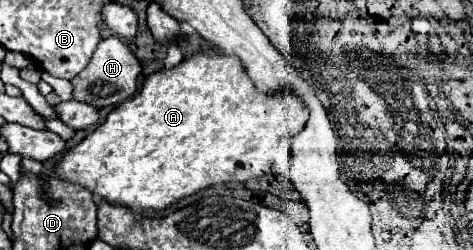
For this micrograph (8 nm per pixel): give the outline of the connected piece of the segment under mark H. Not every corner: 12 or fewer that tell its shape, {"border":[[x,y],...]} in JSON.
{"border":[[105,38],[71,80],[95,108],[137,92],[141,64],[121,38]]}

